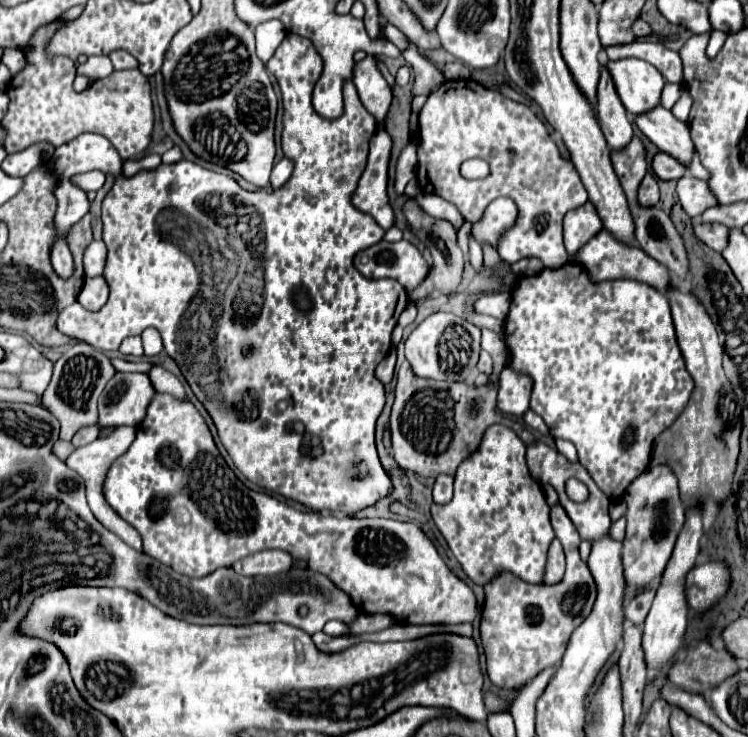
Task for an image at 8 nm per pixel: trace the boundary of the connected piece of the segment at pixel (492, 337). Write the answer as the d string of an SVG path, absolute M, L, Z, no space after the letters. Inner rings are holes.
M483 329L481 347L493 357L493 375L499 375L503 371L503 361L505 361L505 339L503 339L503 335L493 333L489 329Z

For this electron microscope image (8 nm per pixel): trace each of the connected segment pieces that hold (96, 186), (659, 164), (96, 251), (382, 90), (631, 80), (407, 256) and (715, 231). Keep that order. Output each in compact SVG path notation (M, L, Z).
M87 171L87 173L81 173L81 175L71 177L71 181L73 181L79 189L83 189L85 193L89 193L89 191L99 191L101 185L105 183L105 173L101 173L101 171Z
M657 153L653 159L653 171L659 179L679 179L687 173L687 167L683 167L675 157L669 157L667 153Z
M93 241L84 253L83 265L86 277L95 277L103 273L107 261L107 247L101 241Z
M367 55L363 61L357 61L353 67L353 81L359 93L361 103L369 113L383 123L389 107L391 107L391 89L381 75L377 61L373 55Z
M627 57L617 61L605 61L605 69L609 69L619 99L631 115L645 113L659 105L659 95L665 79L657 71L657 67L643 59Z
M385 239L357 253L355 267L369 279L395 279L407 289L407 293L413 293L429 273L427 261L413 243L389 243Z
M711 223L711 225L695 225L695 235L707 243L711 249L715 251L723 251L725 245L729 245L729 229L725 229L725 225L719 223Z

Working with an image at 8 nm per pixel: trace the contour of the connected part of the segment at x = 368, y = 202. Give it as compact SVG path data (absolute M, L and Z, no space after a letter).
M379 129L373 135L371 147L369 147L369 159L367 167L359 179L357 193L353 195L353 205L357 209L373 215L373 219L383 227L389 229L395 225L395 213L389 205L387 197L387 171L389 171L389 159L391 159L391 147L393 141L385 129Z

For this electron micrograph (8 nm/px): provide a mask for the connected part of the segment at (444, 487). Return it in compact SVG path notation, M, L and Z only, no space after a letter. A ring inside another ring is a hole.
M437 475L433 485L433 499L435 503L449 503L453 497L453 477L449 475Z

